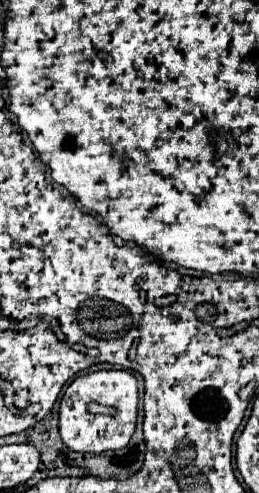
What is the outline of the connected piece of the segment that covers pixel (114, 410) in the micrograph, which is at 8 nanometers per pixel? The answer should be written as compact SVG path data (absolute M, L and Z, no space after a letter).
M121 369L95 371L77 377L65 391L59 409L59 433L63 443L81 453L103 453L123 449L137 423L137 379Z

